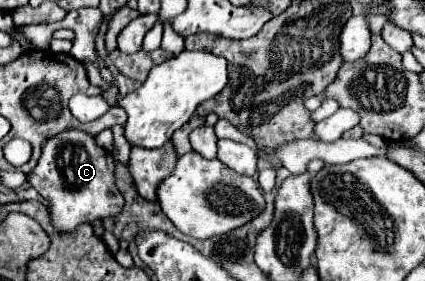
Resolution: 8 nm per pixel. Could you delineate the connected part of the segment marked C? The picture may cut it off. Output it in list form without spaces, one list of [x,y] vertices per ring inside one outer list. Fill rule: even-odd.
[[[65,130],[51,136],[41,150],[35,170],[27,174],[27,182],[45,198],[57,230],[71,232],[83,222],[95,222],[121,212],[123,196],[115,186],[115,160],[89,134],[83,130]]]

